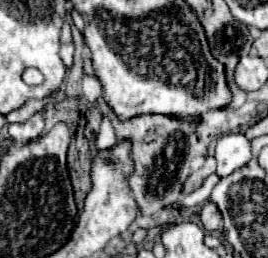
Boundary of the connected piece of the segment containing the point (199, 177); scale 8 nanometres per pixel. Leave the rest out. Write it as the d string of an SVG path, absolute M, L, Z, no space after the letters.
M207 157L205 163L187 177L185 187L183 187L183 193L191 193L191 191L195 191L197 187L201 187L203 181L205 181L211 173L215 173L215 159L213 159L213 157Z

